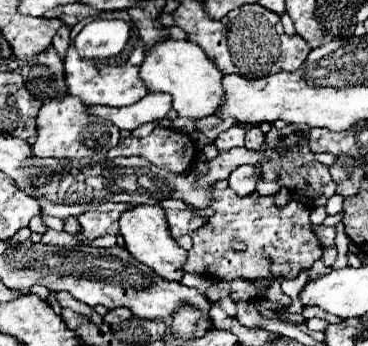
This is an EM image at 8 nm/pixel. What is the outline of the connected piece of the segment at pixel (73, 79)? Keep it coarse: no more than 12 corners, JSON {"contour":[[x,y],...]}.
{"contour":[[143,52],[123,62],[65,58],[69,94],[83,104],[129,106],[149,94]]}

